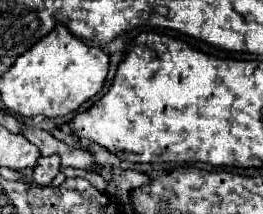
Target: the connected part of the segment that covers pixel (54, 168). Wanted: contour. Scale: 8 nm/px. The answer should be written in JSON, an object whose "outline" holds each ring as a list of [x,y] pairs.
{"outline":[[[48,156],[48,158],[40,158],[36,168],[34,168],[34,174],[32,174],[32,180],[40,186],[48,186],[54,176],[60,172],[60,158],[58,156]]]}

